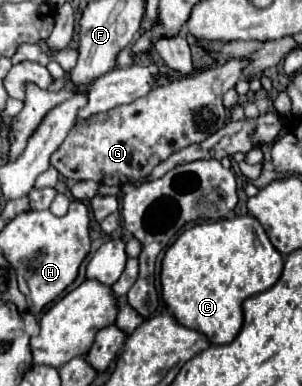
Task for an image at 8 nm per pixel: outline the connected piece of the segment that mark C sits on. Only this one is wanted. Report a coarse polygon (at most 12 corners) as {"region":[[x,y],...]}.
{"region":[[254,216],[202,222],[162,258],[174,318],[230,344],[284,258]]}

